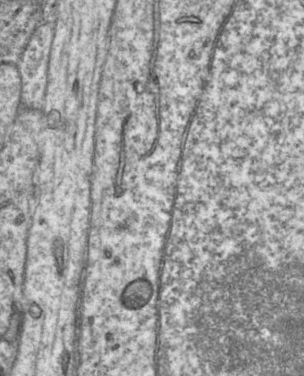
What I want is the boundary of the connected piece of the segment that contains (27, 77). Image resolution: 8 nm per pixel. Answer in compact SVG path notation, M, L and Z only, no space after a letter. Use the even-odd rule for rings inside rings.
M40 23L16 63L21 77L21 107L43 110L54 24Z

